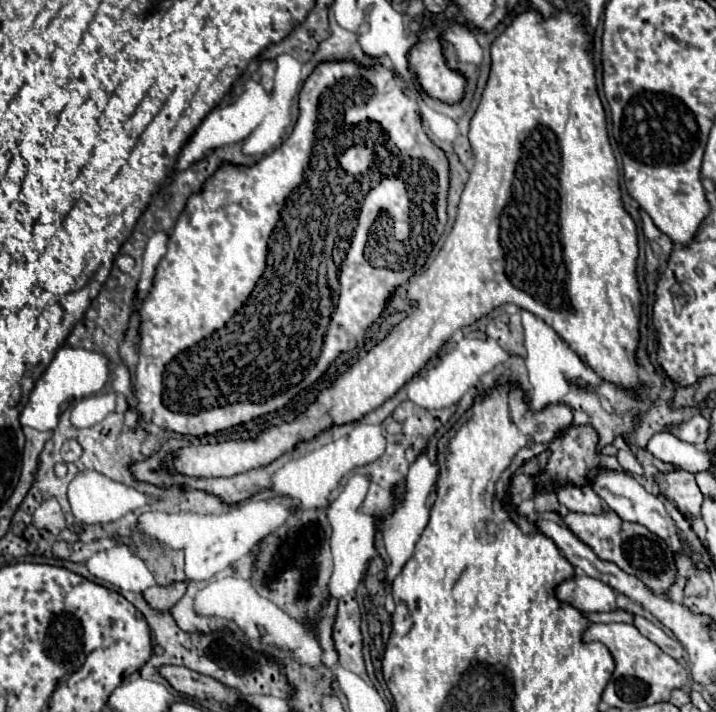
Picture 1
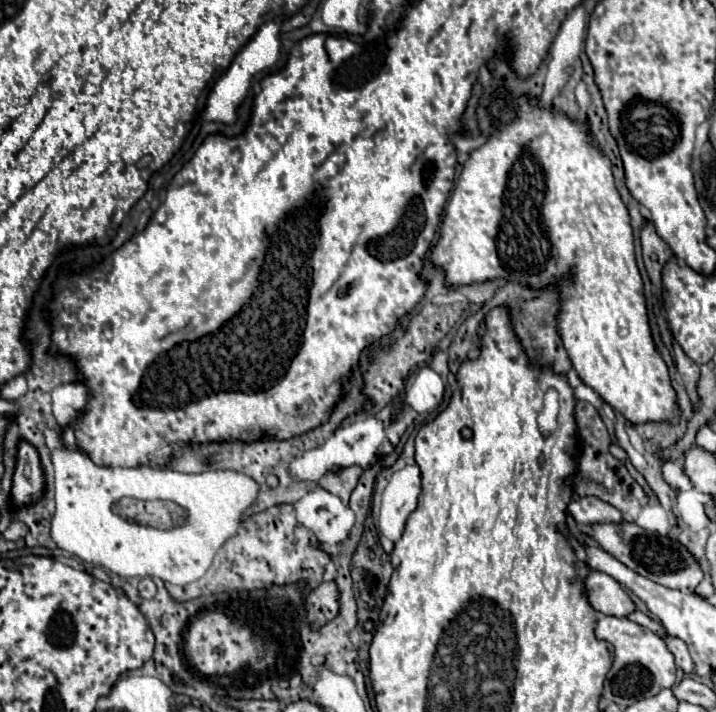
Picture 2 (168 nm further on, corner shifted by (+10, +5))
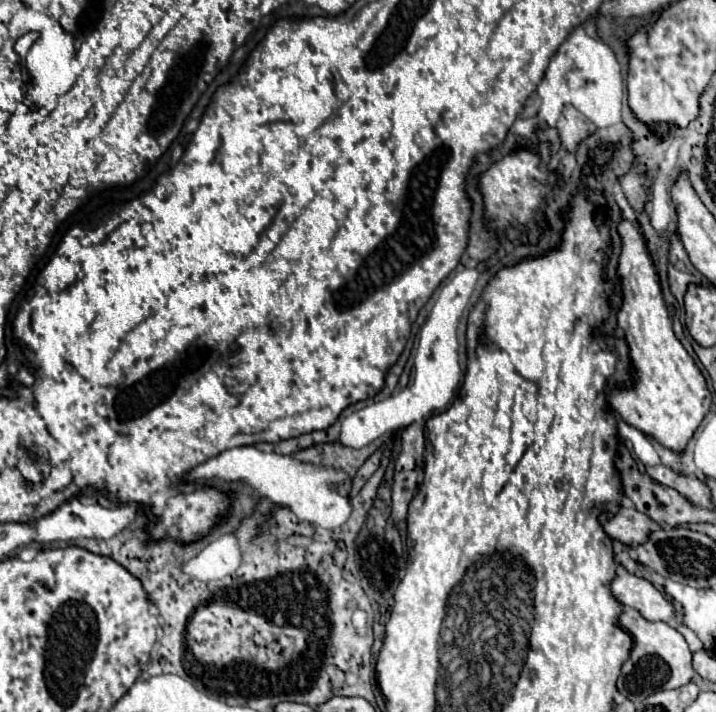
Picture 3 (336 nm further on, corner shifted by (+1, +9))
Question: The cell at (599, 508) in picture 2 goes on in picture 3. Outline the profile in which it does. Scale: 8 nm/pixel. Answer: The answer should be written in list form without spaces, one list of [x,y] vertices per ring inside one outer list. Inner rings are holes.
[[[621,506],[613,518],[603,516],[601,524],[613,540],[629,546],[645,544],[649,540],[649,534],[653,532],[653,520],[633,506]]]

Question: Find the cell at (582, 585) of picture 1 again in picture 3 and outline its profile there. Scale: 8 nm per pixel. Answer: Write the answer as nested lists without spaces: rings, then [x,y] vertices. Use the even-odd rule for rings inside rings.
[[[621,574],[611,584],[613,596],[629,608],[637,608],[651,622],[669,622],[675,618],[675,606],[645,578]]]

